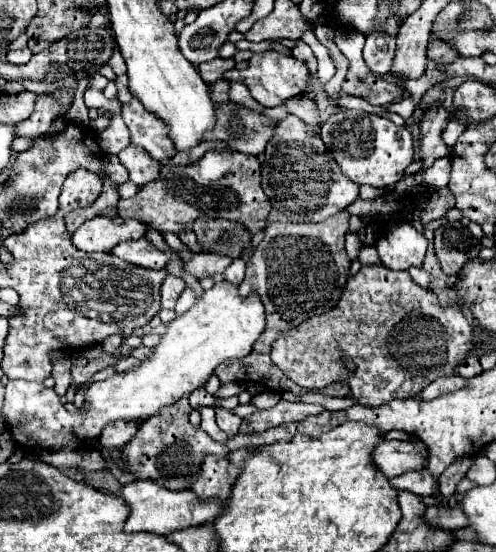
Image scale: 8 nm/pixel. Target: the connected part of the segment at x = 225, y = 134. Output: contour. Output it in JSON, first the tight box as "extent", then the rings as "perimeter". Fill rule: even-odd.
{"extent":[204,80,272,156],"perimeter":[[[216,80],[212,86],[212,100],[216,104],[216,128],[212,132],[206,132],[204,140],[224,140],[230,146],[234,146],[238,152],[248,154],[248,156],[258,156],[260,152],[264,152],[266,142],[272,138],[272,122],[268,122],[264,116],[248,110],[248,108],[238,108],[234,106],[234,102],[230,102],[228,98],[228,82],[226,80]]]}

